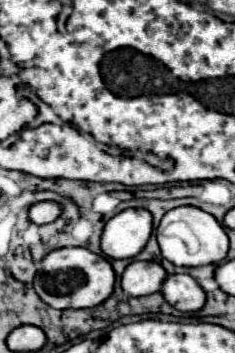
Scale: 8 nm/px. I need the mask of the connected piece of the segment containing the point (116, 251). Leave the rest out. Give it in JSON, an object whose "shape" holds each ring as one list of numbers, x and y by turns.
{"shape":[[128,208,110,218,102,232,102,252,108,258,132,258,142,252,152,234,152,214]]}

